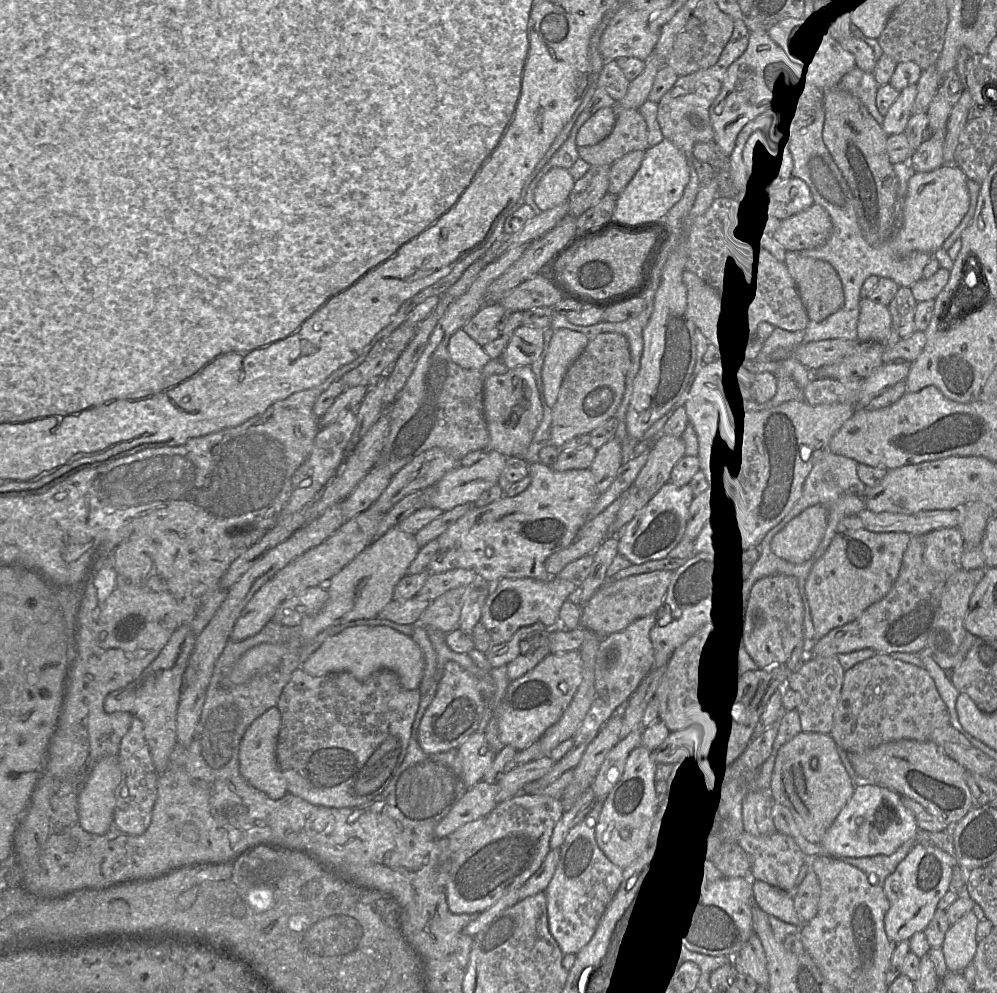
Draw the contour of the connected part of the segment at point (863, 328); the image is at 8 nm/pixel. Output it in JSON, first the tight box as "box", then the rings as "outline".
{"box":[857,296,892,342],"outline":[[[862,296],[857,324],[858,341],[886,342],[892,338],[892,318],[887,305]]]}

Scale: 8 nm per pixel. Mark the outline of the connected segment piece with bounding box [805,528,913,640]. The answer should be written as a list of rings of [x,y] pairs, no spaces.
[[[838,530],[826,552],[813,564],[805,585],[815,628],[814,640],[834,627],[853,621],[891,591],[912,536],[908,531]]]

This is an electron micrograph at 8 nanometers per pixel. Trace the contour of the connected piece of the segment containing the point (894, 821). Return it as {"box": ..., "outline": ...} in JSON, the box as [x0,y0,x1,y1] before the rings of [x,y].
{"box":[821,783,919,857],"outline":[[[859,783],[844,807],[821,841],[826,854],[831,857],[862,857],[877,854],[891,854],[906,841],[912,839],[919,830],[913,812],[908,809],[897,792],[875,784]]]}

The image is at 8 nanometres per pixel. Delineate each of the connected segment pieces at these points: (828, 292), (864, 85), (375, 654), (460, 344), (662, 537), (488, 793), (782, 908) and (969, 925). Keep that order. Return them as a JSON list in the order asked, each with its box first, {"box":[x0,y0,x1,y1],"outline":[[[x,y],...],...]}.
[{"box":[785,251,844,321],"outline":[[[787,251],[785,264],[797,285],[810,320],[821,321],[841,308],[844,302],[842,281],[829,262],[804,256],[799,251]]]},{"box":[837,67,885,125],"outline":[[[855,67],[843,76],[837,86],[857,97],[866,106],[872,117],[880,125],[883,124],[885,115],[882,115],[879,112],[876,104],[877,91],[880,85],[878,84],[874,73],[865,72],[858,67]]]},{"box":[301,626,425,690],"outline":[[[357,626],[332,636],[301,665],[311,676],[349,672],[364,681],[375,672],[386,669],[394,672],[408,690],[418,689],[424,675],[425,662],[421,648],[411,636],[385,626]]]},{"box":[447,329,490,372],"outline":[[[461,329],[450,337],[447,350],[453,362],[464,369],[481,372],[490,361],[483,347]]]},{"box":[617,482,692,565],"outline":[[[670,482],[665,483],[617,536],[618,555],[627,559],[631,565],[664,559],[684,535],[692,499],[690,485],[676,486]]]},{"box":[434,782,498,839],"outline":[[[479,782],[469,789],[461,800],[436,825],[434,834],[443,839],[462,826],[485,818],[498,805],[496,802],[496,784]]]},{"box":[755,882,803,926],"outline":[[[755,882],[756,906],[776,916],[778,919],[794,926],[801,926],[803,921],[790,903],[787,903],[779,894],[775,893],[767,884]]]},{"box":[942,910,979,972],"outline":[[[970,910],[946,931],[942,950],[949,972],[962,972],[972,963],[979,941],[976,936],[978,921],[978,917]]]}]

